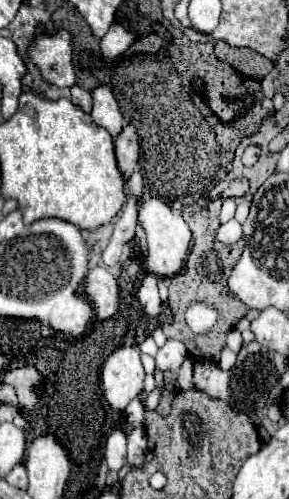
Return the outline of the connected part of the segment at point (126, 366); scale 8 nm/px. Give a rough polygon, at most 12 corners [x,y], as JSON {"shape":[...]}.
{"shape":[[136,344],[116,349],[100,373],[110,407],[124,411],[144,387]]}

